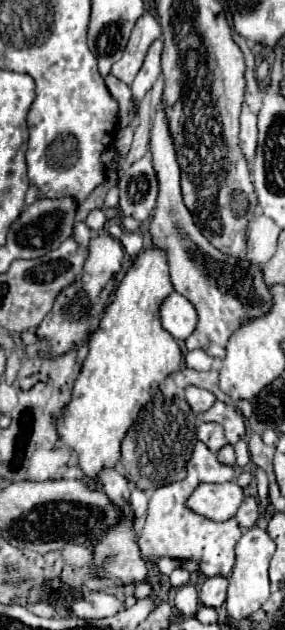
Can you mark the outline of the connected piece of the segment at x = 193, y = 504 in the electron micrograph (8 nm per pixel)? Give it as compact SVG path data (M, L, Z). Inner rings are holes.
M202 483L188 499L188 507L212 521L226 521L230 517L236 515L236 509L242 505L244 501L244 491L242 487L238 487L236 483L220 483L220 485L212 485L212 483Z

